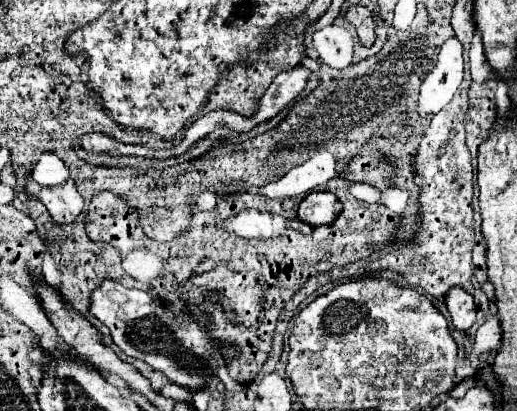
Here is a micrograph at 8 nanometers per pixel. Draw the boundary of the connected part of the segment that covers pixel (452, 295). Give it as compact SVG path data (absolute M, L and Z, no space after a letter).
M459 286L451 288L445 296L445 304L447 304L451 320L459 332L465 332L473 326L477 304L463 288L459 288Z

